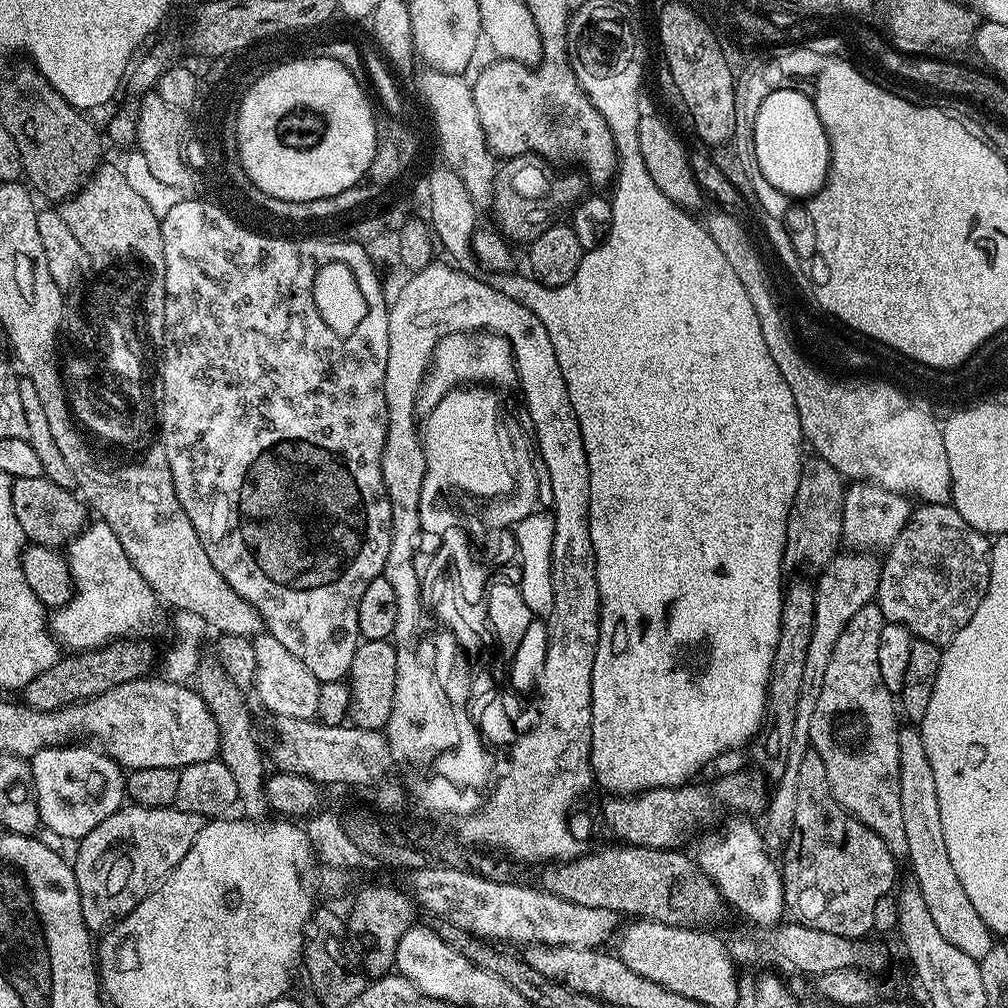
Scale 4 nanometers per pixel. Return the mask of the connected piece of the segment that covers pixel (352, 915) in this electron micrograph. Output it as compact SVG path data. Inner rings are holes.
M370 884L351 897L352 908L346 917L348 934L364 951L362 967L369 977L387 976L395 969L398 942L402 942L408 929L417 923L418 905L407 891L404 892L390 884Z

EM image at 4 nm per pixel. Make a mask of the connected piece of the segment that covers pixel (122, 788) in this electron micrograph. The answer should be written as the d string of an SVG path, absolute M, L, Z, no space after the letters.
M61 746L58 748L43 748L38 750L38 754L34 754L30 758L32 766L32 773L34 774L34 786L36 787L36 797L38 798L38 808L40 810L40 822L43 827L55 830L58 834L66 834L66 838L74 838L77 842L83 839L84 836L90 834L92 830L100 822L109 818L110 815L118 811L126 800L126 776L122 771L119 764L112 760L110 757L105 756L103 752L97 750L95 747L92 748L72 748L76 746Z

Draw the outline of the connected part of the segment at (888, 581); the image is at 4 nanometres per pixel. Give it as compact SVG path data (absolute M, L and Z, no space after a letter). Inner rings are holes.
M921 503L915 507L908 524L887 549L881 563L876 603L885 621L906 626L917 639L946 646L970 622L985 597L992 565L991 545L989 537L974 530L949 503Z

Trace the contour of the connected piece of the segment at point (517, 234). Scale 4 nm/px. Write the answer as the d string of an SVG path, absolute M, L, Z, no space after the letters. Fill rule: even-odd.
M532 152L507 157L496 172L494 205L496 204L497 222L495 223L499 231L511 241L537 240L542 234L546 234L546 230L550 230L550 226L567 217L580 203L585 192L586 180L579 171L558 170L553 161L547 160L545 156L536 156Z

